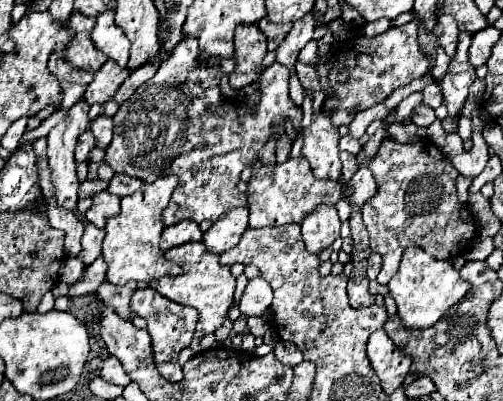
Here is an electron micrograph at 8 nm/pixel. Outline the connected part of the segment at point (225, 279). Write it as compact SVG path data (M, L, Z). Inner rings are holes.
M202 241L200 243L184 243L184 245L178 245L178 247L172 247L172 249L164 251L164 257L172 259L174 263L178 263L184 273L178 275L178 277L166 275L166 277L158 279L156 291L162 293L164 297L176 301L176 303L182 303L182 305L198 309L200 319L198 319L196 333L194 333L194 339L192 339L194 349L198 349L200 339L204 335L208 335L208 333L214 333L222 325L222 321L226 319L228 307L230 307L232 299L234 299L236 279L230 275L230 267L220 265L218 255L212 255L212 253L206 251Z

